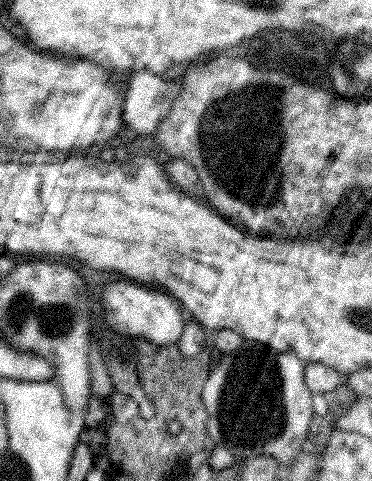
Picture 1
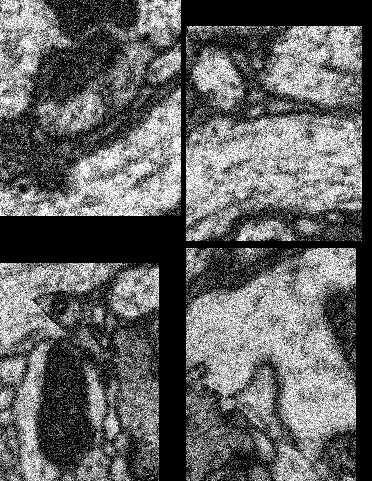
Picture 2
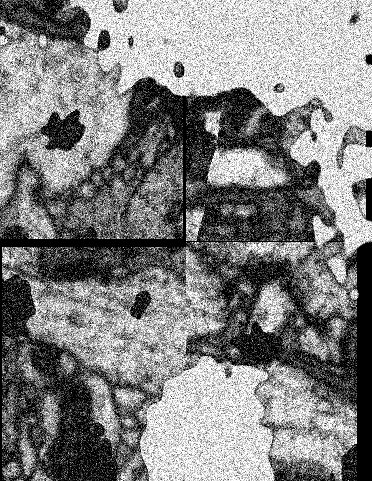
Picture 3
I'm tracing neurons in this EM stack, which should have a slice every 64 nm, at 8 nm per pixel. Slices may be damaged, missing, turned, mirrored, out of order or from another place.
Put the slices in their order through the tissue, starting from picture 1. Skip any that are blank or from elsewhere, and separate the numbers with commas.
1, 2, 3

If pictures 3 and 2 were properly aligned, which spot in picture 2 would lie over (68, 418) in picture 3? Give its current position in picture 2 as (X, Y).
(68, 396)

